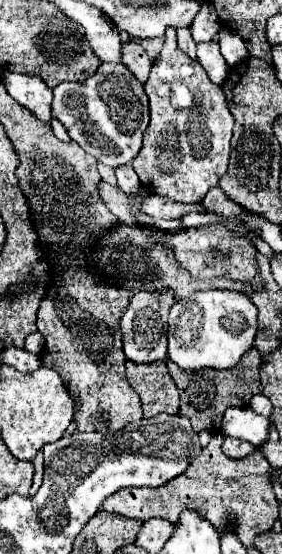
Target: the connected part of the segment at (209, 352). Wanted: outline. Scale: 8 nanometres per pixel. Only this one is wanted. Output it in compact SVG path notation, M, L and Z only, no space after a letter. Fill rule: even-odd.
M196 291L186 299L180 299L172 305L168 319L168 361L174 361L184 371L194 371L202 367L210 369L232 369L240 357L252 349L256 337L256 309L254 303L238 291Z

